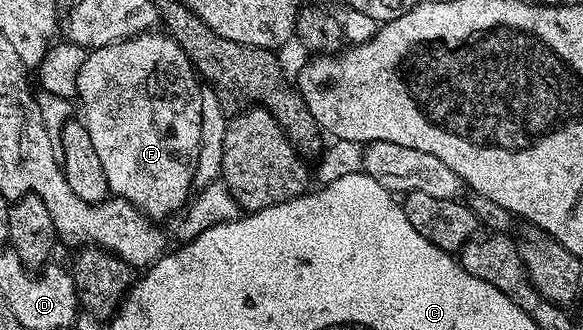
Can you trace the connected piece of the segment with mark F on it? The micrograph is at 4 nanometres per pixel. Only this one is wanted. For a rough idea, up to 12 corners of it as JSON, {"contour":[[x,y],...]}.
{"contour":[[170,35],[91,48],[76,95],[109,192],[194,191],[204,91]]}

